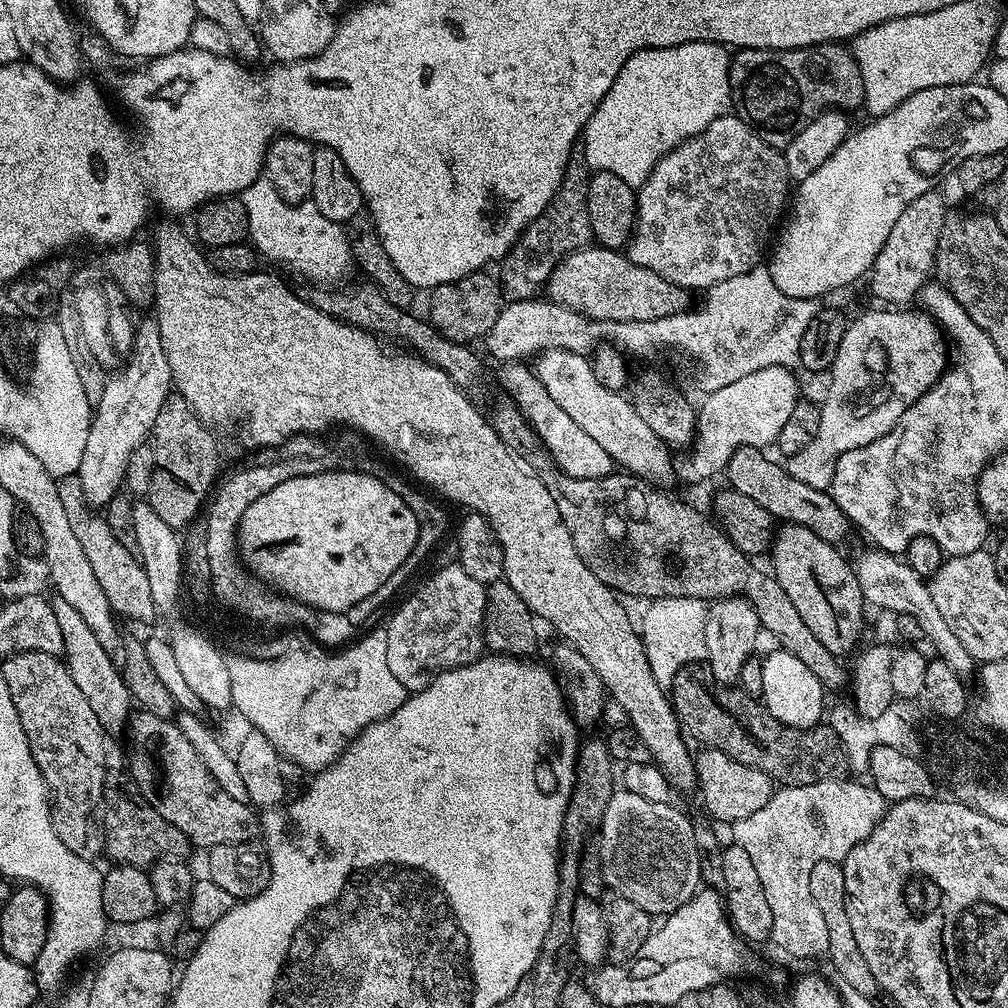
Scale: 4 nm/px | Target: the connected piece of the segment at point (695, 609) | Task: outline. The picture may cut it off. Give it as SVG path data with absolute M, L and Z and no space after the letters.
M665 598L664 600L653 600L647 607L648 609L644 612L644 628L642 624L644 649L648 655L650 668L654 670L654 676L658 678L660 684L668 686L678 674L678 670L682 670L688 664L700 664L707 661L706 618L709 605L698 598Z

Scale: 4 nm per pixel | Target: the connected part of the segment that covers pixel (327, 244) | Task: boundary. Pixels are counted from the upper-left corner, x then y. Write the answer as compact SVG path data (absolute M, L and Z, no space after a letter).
M267 178L254 181L248 189L239 193L238 199L246 206L250 243L263 259L265 256L266 259L281 264L286 271L293 272L304 280L313 280L316 284L332 284L347 274L348 267L353 267L352 247L348 245L345 225L330 222L330 218L326 218L326 214L322 214L316 204L287 204Z

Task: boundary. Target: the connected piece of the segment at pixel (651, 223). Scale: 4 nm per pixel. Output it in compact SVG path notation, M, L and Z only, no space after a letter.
M719 116L710 122L710 126L706 126L706 130L702 130L702 134L666 153L638 189L636 230L626 245L626 252L668 252L668 258L664 254L656 262L644 260L646 266L656 264L655 272L680 288L707 290L718 282L748 273L759 265L760 256L765 255L774 236L772 223L779 218L780 211L782 216L789 200L790 181L783 151L771 148L739 116Z

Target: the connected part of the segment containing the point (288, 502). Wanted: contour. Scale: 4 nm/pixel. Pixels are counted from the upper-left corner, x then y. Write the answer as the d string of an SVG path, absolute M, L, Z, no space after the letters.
M368 470L363 472L335 471L302 478L290 478L290 482L282 482L282 486L274 486L274 490L262 494L262 498L258 498L258 502L246 506L246 514L242 514L238 525L238 549L239 558L247 571L256 575L276 592L286 595L298 603L322 611L347 613L355 603L374 595L375 591L402 566L406 558L410 558L415 543L418 542L419 524L418 518L414 516L410 507L402 502L402 498L390 490L381 477L371 476L371 474L372 472Z

